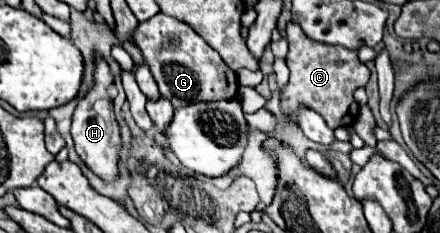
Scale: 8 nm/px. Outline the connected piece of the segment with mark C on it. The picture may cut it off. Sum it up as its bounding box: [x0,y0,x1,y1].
[280,23,370,129]

